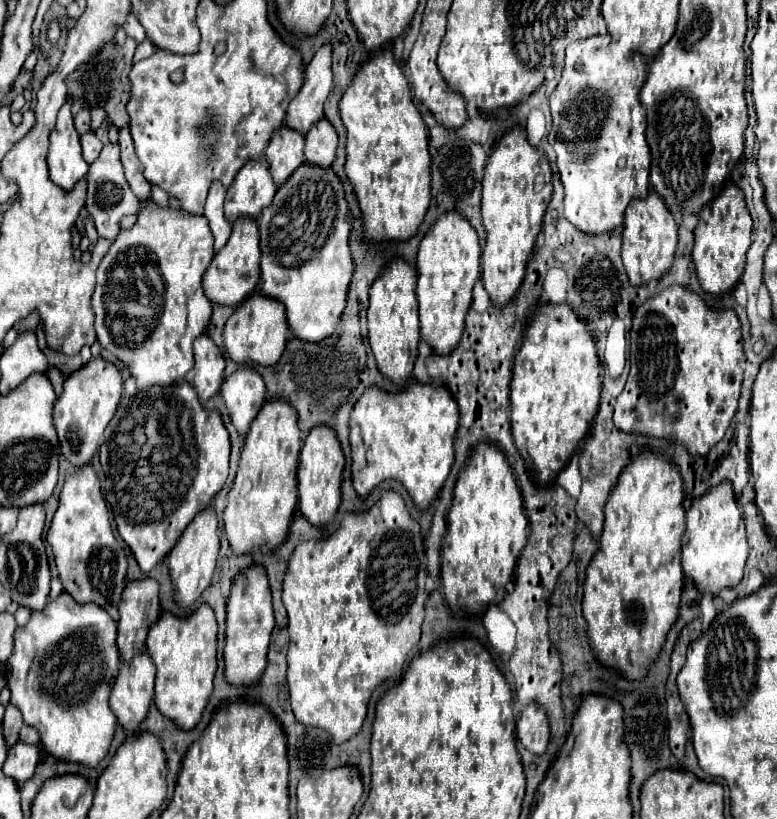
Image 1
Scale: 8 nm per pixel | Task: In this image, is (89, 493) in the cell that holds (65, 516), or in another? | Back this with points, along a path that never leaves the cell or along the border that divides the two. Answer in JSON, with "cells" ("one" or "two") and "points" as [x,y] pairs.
{"cells":"one","points":[[74,502]]}

